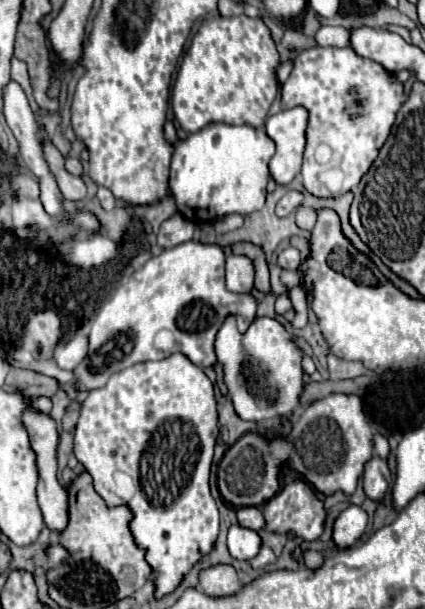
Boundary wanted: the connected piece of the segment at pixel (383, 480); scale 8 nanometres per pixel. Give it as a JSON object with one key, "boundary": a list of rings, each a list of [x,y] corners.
{"boundary":[[[373,454],[373,458],[369,462],[365,462],[365,468],[363,468],[365,494],[373,500],[381,500],[387,494],[391,482],[393,482],[393,476],[391,476],[385,460],[381,460],[377,454]]]}

